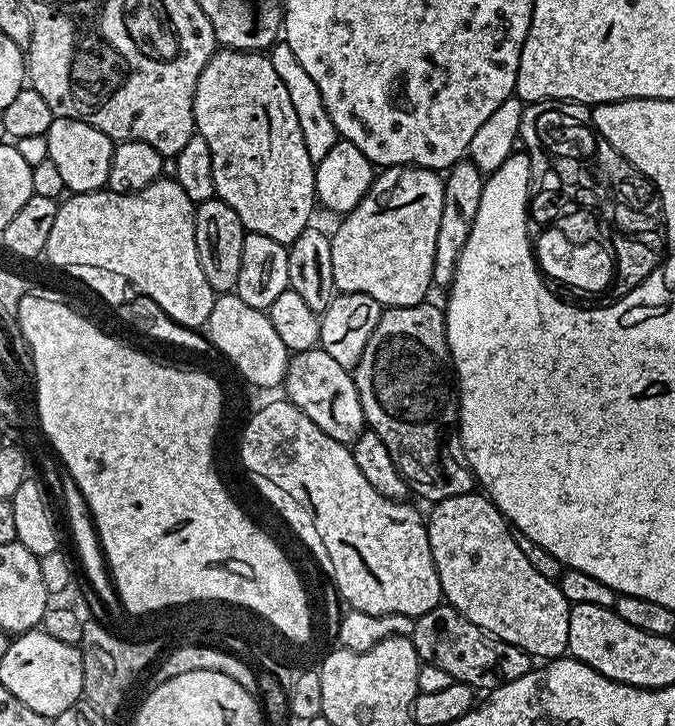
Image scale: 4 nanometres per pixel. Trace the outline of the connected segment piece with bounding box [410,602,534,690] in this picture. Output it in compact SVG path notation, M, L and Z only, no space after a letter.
M447 602L434 606L426 614L416 617L414 634L410 637L414 650L421 661L440 672L445 672L449 681L468 684L474 690L491 690L522 674L531 672L534 667L533 657L502 638L491 636L486 630L474 626L457 608Z

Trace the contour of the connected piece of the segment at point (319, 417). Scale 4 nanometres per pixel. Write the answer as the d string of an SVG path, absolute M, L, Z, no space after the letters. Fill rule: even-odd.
M317 346L295 353L288 361L282 388L288 391L285 392L287 399L298 406L298 410L302 410L302 414L318 426L318 430L330 434L330 438L350 446L365 431L364 411L353 373L338 366L338 362L334 362L334 358L330 358L323 348Z

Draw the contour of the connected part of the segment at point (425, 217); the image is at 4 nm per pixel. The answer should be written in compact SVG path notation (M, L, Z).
M410 164L402 166L394 166L393 168L385 168L373 180L370 190L358 202L358 206L354 206L354 210L343 213L340 225L336 228L336 233L331 233L330 239L330 262L332 263L332 273L334 274L334 282L336 283L335 291L357 292L358 294L366 294L370 298L380 301L381 305L388 308L409 308L415 304L425 303L428 288L433 287L432 271L434 270L434 241L438 239L438 226L442 222L442 206L440 199L444 196L444 182L439 171L431 168L413 168Z

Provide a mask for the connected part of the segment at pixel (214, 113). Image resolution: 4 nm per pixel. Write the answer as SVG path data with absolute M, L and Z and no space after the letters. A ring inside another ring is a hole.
M226 47L217 50L210 62L206 62L206 70L202 70L194 90L194 122L198 135L206 138L206 146L210 146L216 196L238 214L248 232L266 234L266 238L274 238L274 242L291 246L298 234L313 223L312 211L318 208L316 164L310 154L306 154L298 114L294 114L290 94L286 86L282 86L282 78L278 78L271 59L259 51Z

